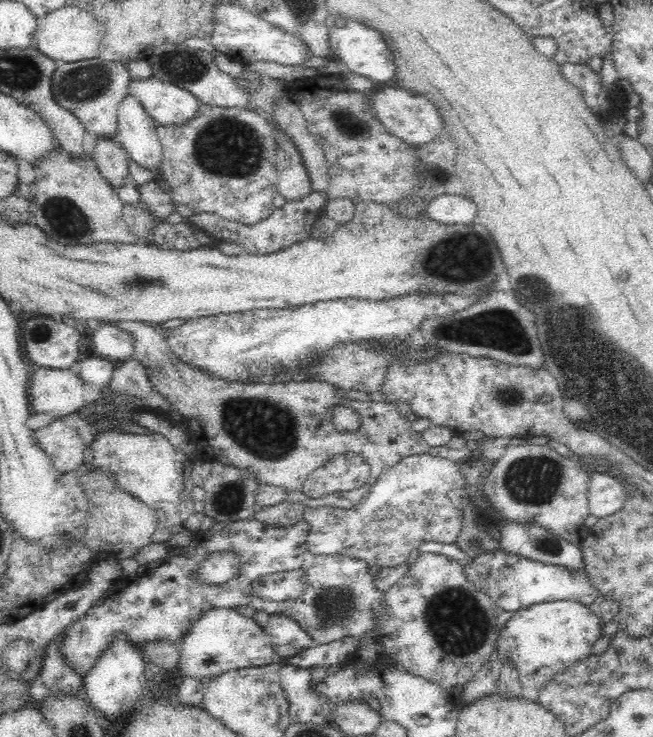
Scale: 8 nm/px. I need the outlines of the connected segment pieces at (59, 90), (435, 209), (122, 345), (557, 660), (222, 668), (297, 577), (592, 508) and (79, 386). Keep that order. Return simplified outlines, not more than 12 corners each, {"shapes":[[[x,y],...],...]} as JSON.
{"shapes":[[[56,63],[54,100],[113,140],[127,63]],[[443,194],[428,204],[440,224],[470,224],[478,208],[468,196]],[[117,324],[94,329],[100,358],[126,362],[133,338]],[[556,600],[515,611],[495,657],[540,690],[592,655],[604,622]],[[235,609],[202,613],[181,638],[183,678],[282,664]],[[301,571],[268,574],[253,582],[254,595],[269,601],[301,600]],[[589,470],[589,514],[610,517],[625,504],[621,479]],[[32,368],[32,414],[58,420],[84,407],[72,370]]]}

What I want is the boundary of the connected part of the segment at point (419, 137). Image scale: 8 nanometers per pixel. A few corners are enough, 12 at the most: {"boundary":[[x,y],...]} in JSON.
{"boundary":[[402,88],[372,93],[390,134],[426,144],[446,134],[438,108]]}

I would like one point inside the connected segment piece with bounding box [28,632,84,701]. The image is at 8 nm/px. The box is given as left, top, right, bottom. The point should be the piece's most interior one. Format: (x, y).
(56, 677)

